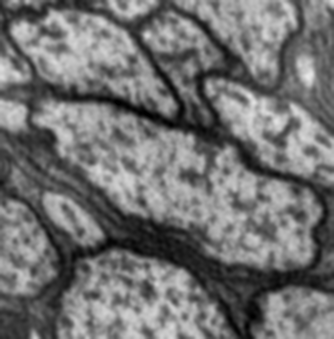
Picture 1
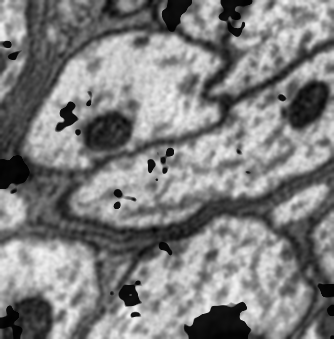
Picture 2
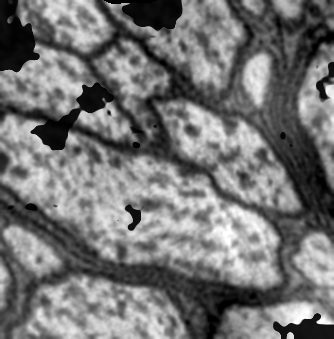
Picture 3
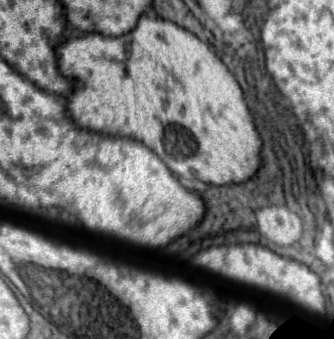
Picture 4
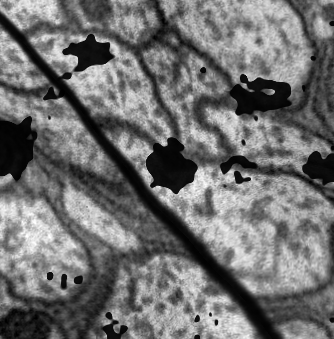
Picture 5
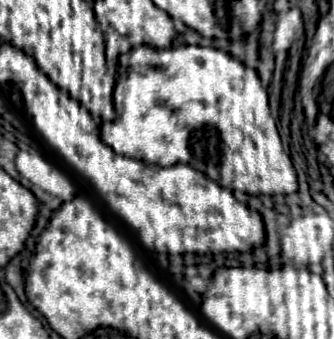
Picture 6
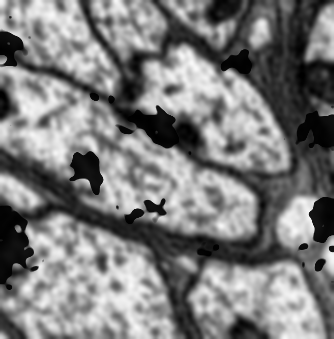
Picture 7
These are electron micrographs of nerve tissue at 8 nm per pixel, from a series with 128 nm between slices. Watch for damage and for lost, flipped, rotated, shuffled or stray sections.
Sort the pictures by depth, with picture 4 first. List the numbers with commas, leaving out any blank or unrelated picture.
4, 2, 6, 7, 3, 1, 5

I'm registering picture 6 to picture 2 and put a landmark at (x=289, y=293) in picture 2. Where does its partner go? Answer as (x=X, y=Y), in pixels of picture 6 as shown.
(x=35, y=265)

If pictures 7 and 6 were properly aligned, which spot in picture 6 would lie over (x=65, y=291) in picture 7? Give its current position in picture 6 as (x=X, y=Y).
(x=120, y=291)

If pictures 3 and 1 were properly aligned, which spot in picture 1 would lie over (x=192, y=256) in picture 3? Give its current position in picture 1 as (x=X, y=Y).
(x=206, y=229)

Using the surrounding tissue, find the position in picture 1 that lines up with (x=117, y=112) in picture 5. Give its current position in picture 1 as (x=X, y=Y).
(x=131, y=108)

